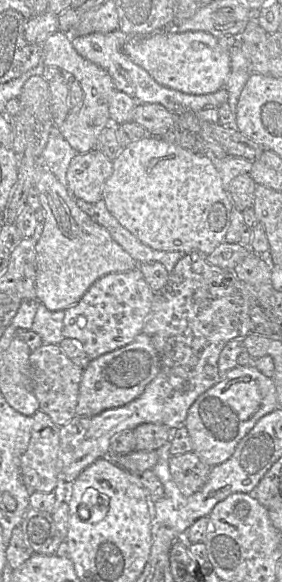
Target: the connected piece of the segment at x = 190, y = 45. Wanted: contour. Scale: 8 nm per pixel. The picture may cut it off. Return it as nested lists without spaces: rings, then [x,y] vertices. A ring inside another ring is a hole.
[[[177,30],[169,35],[149,35],[144,41],[129,49],[129,57],[156,80],[167,87],[186,94],[204,95],[226,91],[226,82],[231,69],[230,51],[224,50],[216,36],[202,31]]]

